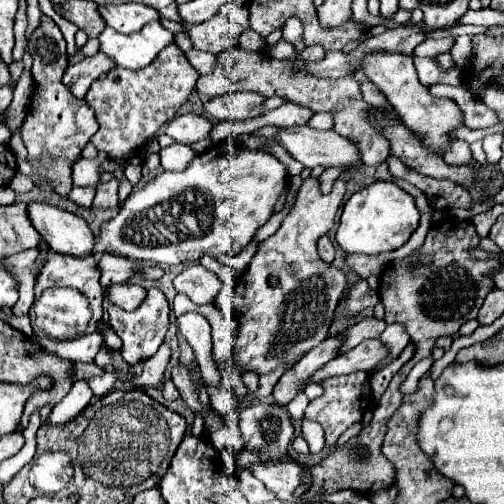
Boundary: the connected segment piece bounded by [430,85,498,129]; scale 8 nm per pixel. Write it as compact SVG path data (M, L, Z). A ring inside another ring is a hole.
M432 85L430 91L432 91L434 97L444 97L444 99L456 101L460 111L462 111L464 125L470 127L470 129L488 127L488 125L496 123L494 119L498 119L492 109L488 109L480 99L474 99L474 95L470 91L466 91L466 87L462 87L462 85L458 85L458 87L452 87L452 85Z

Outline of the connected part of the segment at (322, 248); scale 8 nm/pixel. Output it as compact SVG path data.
M326 235L318 241L318 253L320 253L320 257L322 257L326 263L332 263L332 261L334 261L334 245L330 243L330 239L328 239Z

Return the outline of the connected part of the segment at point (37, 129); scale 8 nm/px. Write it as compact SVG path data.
M42 15L42 25L30 37L30 53L34 59L32 77L36 89L20 135L28 149L30 163L42 159L42 163L34 165L38 169L38 177L46 179L58 195L68 195L68 191L72 191L72 167L82 157L82 149L96 133L98 123L94 111L84 103L84 99L76 99L62 83L64 71L68 67L66 41L58 25L46 15Z

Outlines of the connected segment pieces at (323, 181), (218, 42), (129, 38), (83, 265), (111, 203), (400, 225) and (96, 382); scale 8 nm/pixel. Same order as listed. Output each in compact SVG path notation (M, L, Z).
M331 167L327 168L319 177L320 179L320 190L324 194L328 194L334 184L334 181L340 176L344 170L341 168Z
M216 15L214 19L204 21L202 25L192 25L188 30L188 35L194 49L218 53L236 45L242 31L244 29L236 25L234 21L230 21L228 17Z
M152 21L130 35L122 35L106 27L98 39L100 51L114 57L120 67L142 69L150 65L168 43L172 43L172 31L164 29L160 21Z
M52 255L38 277L34 287L36 300L50 287L74 287L82 295L88 297L92 318L84 334L96 331L98 321L102 319L102 299L104 291L100 285L100 271L96 267L96 259L88 257L72 257L72 255Z
M112 179L108 183L102 183L96 187L94 207L102 209L114 209L118 205L118 179Z
M376 181L356 191L344 205L336 241L346 253L378 255L402 247L416 231L420 211L414 205L414 197L402 191L394 181Z
M118 371L106 373L106 375L102 375L102 377L90 377L90 379L84 379L84 381L88 383L88 387L92 389L92 393L94 393L96 397L102 397L102 395L106 395L106 393L112 391L114 383L118 381Z

